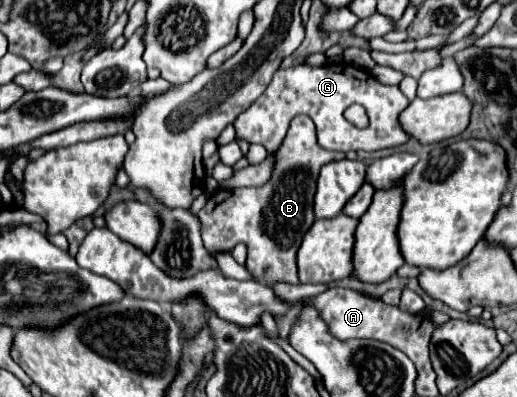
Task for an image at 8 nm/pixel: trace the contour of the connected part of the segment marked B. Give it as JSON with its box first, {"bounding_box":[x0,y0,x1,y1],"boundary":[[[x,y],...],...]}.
{"bounding_box":[199,116,345,288],"boundary":[[[297,116],[291,126],[289,132],[281,144],[281,148],[275,152],[275,164],[273,164],[273,174],[271,180],[267,180],[263,186],[255,186],[255,188],[235,188],[235,190],[219,190],[215,192],[205,208],[199,212],[199,222],[201,222],[201,238],[205,248],[215,254],[215,252],[229,252],[235,244],[243,242],[247,246],[247,262],[245,268],[249,270],[249,274],[253,276],[255,282],[261,282],[261,286],[273,288],[277,282],[285,282],[285,284],[299,284],[297,278],[297,250],[303,242],[305,232],[311,228],[311,224],[315,222],[315,214],[313,214],[313,196],[315,196],[315,182],[319,176],[321,166],[333,162],[333,160],[341,160],[345,158],[343,152],[331,152],[325,150],[317,144],[317,136],[315,136],[315,124],[313,120],[309,120],[307,116]]]}

